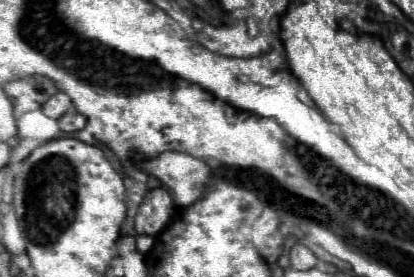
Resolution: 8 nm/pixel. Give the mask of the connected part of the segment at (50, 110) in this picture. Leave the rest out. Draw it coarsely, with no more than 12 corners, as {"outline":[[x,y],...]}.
{"outline":[[55,93],[41,107],[53,119],[71,111],[71,99]]}

